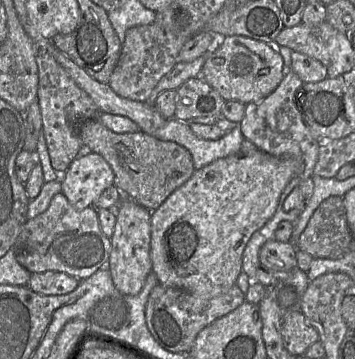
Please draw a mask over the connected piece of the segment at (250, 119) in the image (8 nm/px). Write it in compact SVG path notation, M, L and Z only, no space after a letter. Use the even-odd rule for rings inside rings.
M291 69L270 95L259 102L245 104L245 115L238 124L244 138L251 141L259 150L277 158L296 161L294 177L299 178L300 182L314 176L313 170L320 146L306 126L296 103L296 94L303 83Z

